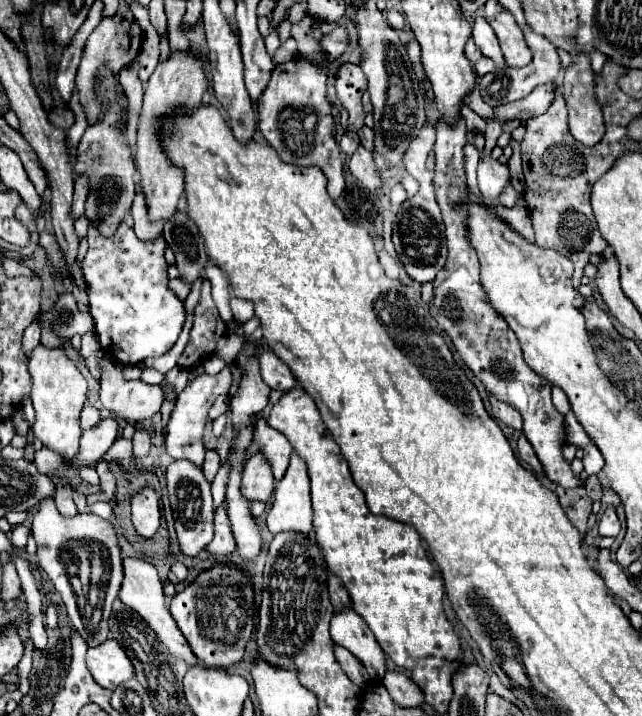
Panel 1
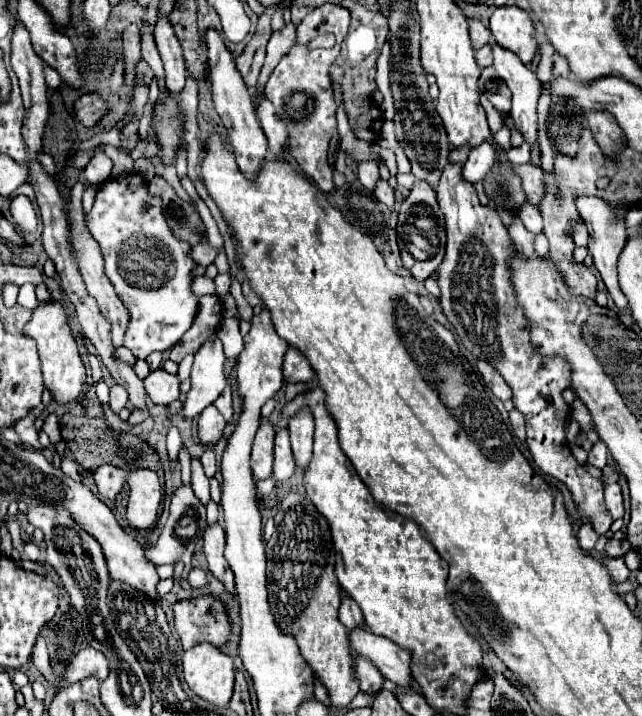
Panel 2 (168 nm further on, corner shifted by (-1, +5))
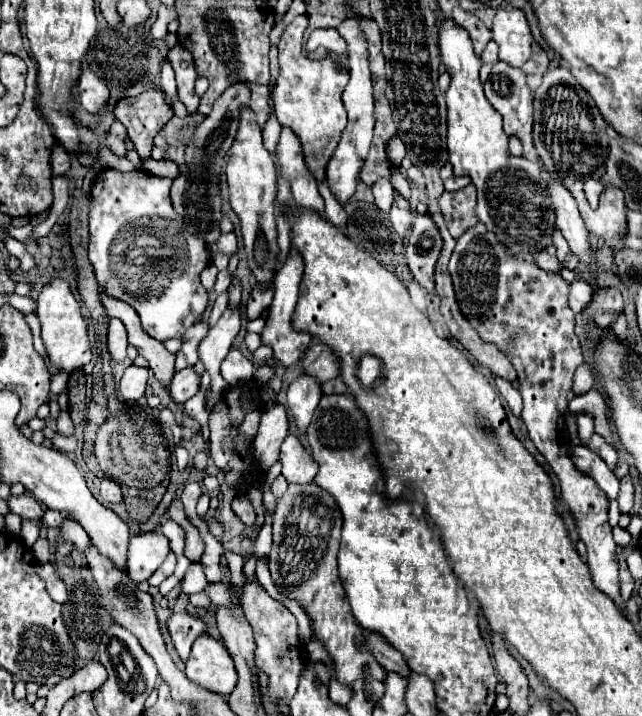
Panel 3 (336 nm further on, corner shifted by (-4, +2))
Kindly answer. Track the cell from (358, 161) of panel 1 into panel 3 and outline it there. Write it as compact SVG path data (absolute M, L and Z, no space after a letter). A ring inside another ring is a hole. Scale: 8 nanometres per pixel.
M398 195L392 203L392 209L390 209L390 221L392 221L392 227L396 229L396 233L400 237L406 237L410 225L412 225L412 213L410 213L410 207L408 207L408 201Z

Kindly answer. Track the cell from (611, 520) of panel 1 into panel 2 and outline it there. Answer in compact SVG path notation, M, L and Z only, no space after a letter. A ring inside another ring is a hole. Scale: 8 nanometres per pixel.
M617 482L605 486L605 502L613 518L623 518L623 496L621 496L621 486Z

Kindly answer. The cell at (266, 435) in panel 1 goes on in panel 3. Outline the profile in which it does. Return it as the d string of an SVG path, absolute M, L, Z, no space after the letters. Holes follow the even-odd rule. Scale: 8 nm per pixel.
M288 435L280 451L282 475L288 483L310 483L316 475L316 461L302 447L296 435Z

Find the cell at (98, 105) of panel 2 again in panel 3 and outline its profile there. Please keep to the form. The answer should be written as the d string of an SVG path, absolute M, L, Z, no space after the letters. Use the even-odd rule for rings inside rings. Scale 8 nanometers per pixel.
M150 89L136 97L124 97L114 105L114 117L124 123L142 161L150 159L154 135L168 123L172 109L162 91Z

